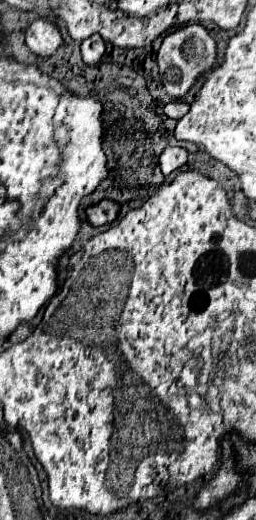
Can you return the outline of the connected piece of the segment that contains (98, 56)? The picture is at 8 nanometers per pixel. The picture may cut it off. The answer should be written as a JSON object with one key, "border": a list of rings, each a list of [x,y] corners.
{"border":[[[93,33],[81,43],[81,55],[87,65],[97,65],[103,59],[103,53],[105,53],[105,41],[97,33]]]}

